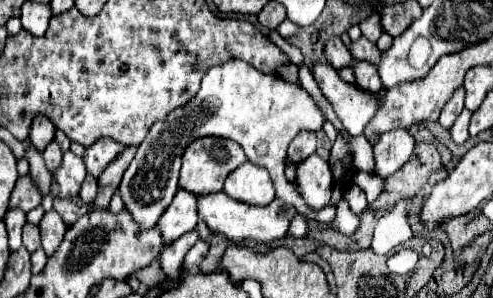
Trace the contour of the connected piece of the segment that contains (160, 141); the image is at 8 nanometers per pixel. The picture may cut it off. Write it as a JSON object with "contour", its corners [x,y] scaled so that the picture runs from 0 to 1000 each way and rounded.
{"contour":[[[465,201],[460,215],[432,221],[412,255],[396,336],[359,362],[331,409],[318,409],[302,436],[249,584],[241,651],[270,738],[286,765],[310,765],[359,644],[367,523],[379,483],[404,463],[440,456],[481,477],[497,503],[505,544],[542,564],[566,671],[582,671],[582,685],[598,691],[598,705],[611,718],[619,678],[598,624],[574,591],[582,490],[606,436],[651,436],[655,403],[659,383],[643,362],[639,336],[619,309],[619,295],[594,289],[550,248],[533,248],[493,201]]]}

